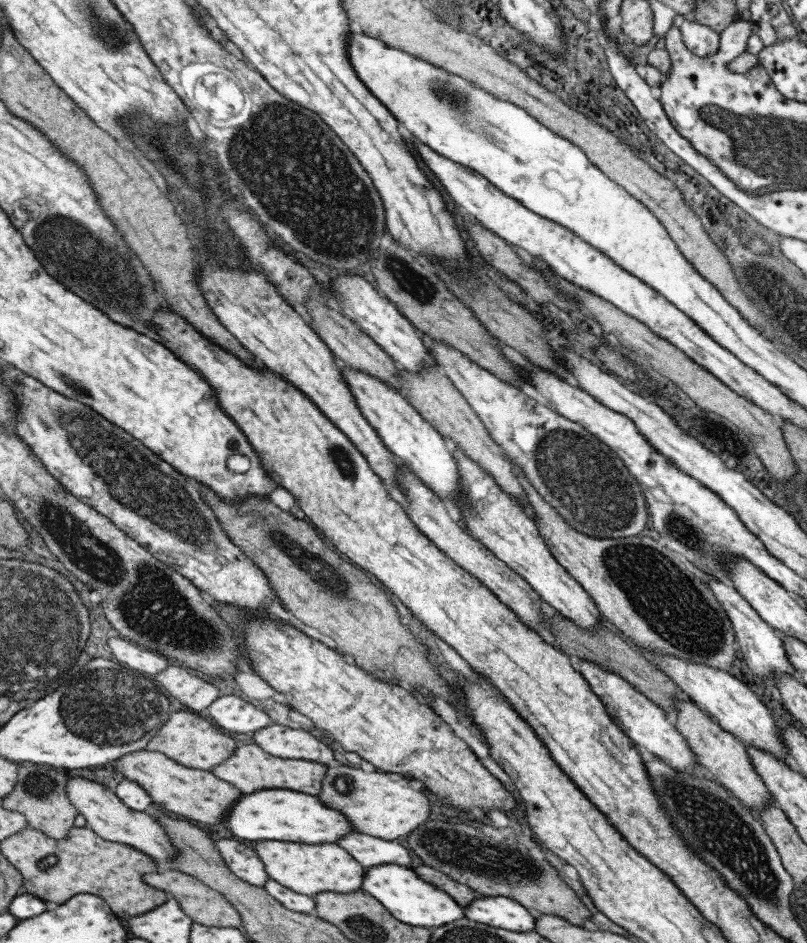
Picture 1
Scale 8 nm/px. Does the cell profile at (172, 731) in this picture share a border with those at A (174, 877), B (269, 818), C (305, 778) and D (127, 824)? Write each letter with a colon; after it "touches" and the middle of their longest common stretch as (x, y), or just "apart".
A: apart
B: apart
C: touches (224, 760)
D: apart

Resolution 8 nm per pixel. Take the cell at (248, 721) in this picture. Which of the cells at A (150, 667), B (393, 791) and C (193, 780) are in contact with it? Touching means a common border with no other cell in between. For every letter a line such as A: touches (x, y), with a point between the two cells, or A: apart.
A: apart
B: apart
C: apart

